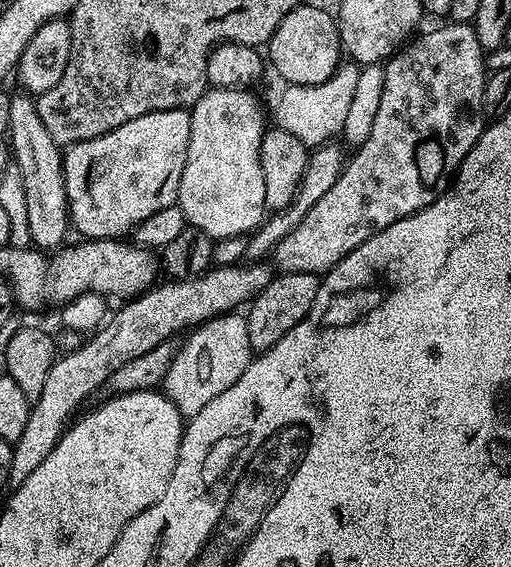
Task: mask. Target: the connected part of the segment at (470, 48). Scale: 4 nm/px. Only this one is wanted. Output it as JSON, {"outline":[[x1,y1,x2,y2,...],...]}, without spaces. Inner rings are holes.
{"outline":[[444,23,438,29,433,29,430,33,414,36,400,51,393,53,391,57,384,62,385,74,383,75,383,93,380,96,379,109,375,114,375,121,371,126,371,133,367,136,365,142,356,146,353,158,348,158,335,185,313,207,301,223,286,238,278,243,271,254,271,261,278,265,281,273,316,273,324,275,333,269,342,261,355,247,359,247,367,239,371,239,379,231,391,227,404,217,410,217,412,213,417,213,420,209,426,209,435,199,439,199,445,190,449,188,454,180,459,166,467,155,475,147,475,143,481,137,481,132,485,130,487,118,485,108,483,107,483,91,485,90,485,79,487,76,487,53,481,48,479,39,475,35,472,24,458,25,456,23]]}

